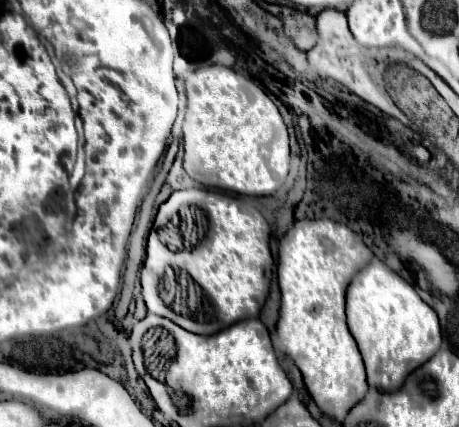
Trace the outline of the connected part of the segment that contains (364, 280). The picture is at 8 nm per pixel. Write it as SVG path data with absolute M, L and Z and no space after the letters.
M378 257L370 259L346 289L346 317L350 333L364 357L368 383L380 391L396 391L410 371L426 363L442 345L436 311L420 299L416 289Z

